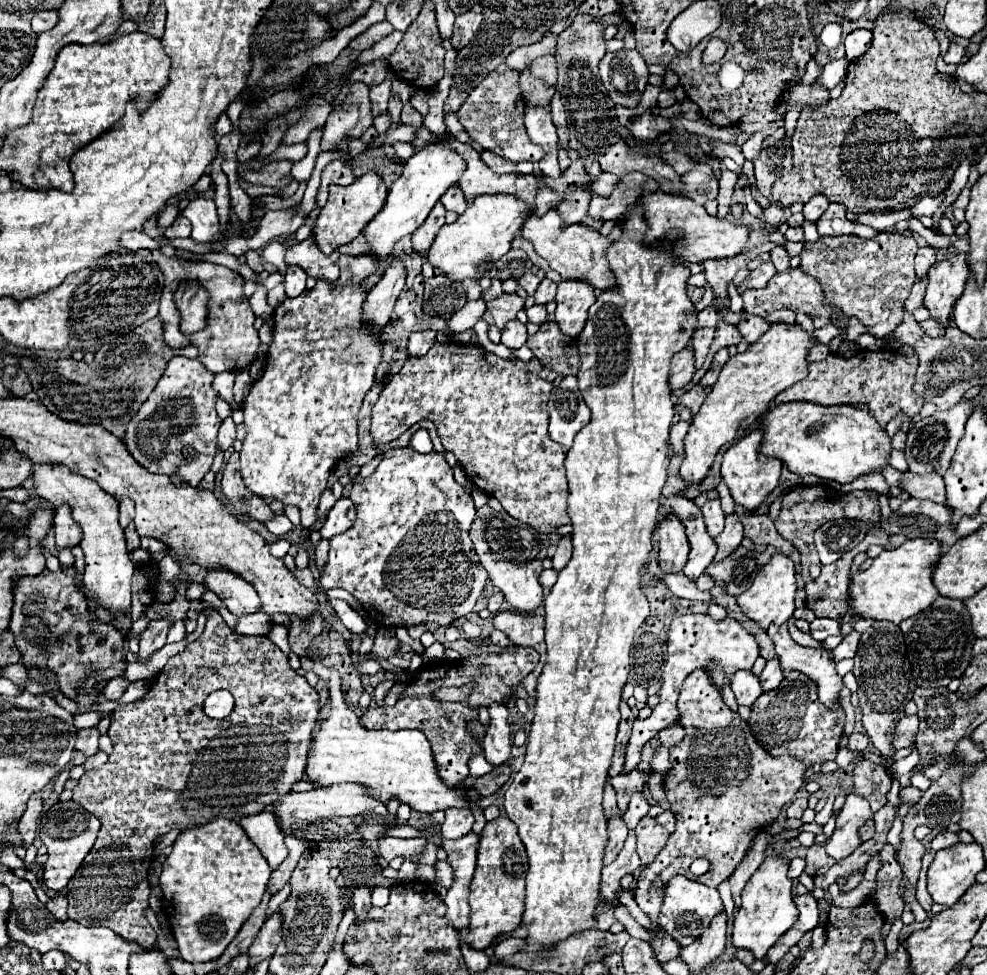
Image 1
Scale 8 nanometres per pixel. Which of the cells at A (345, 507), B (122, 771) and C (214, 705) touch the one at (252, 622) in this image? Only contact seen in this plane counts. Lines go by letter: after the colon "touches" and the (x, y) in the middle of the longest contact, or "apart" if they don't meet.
A: apart
B: touches (247, 635)
C: apart

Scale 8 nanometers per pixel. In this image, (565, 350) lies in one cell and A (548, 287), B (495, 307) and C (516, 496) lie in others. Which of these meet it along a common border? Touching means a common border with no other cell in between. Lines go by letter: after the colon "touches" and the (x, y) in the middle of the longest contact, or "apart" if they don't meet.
A: apart
B: apart
C: touches (539, 361)

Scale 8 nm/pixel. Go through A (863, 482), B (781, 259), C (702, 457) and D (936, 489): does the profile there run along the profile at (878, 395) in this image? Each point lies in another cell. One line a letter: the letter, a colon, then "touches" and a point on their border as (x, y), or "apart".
A: apart
B: apart
C: touches (792, 384)
D: apart

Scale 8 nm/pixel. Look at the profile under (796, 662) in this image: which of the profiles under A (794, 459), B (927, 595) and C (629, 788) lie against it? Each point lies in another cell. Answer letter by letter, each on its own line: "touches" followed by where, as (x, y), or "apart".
A: apart
B: apart
C: apart

